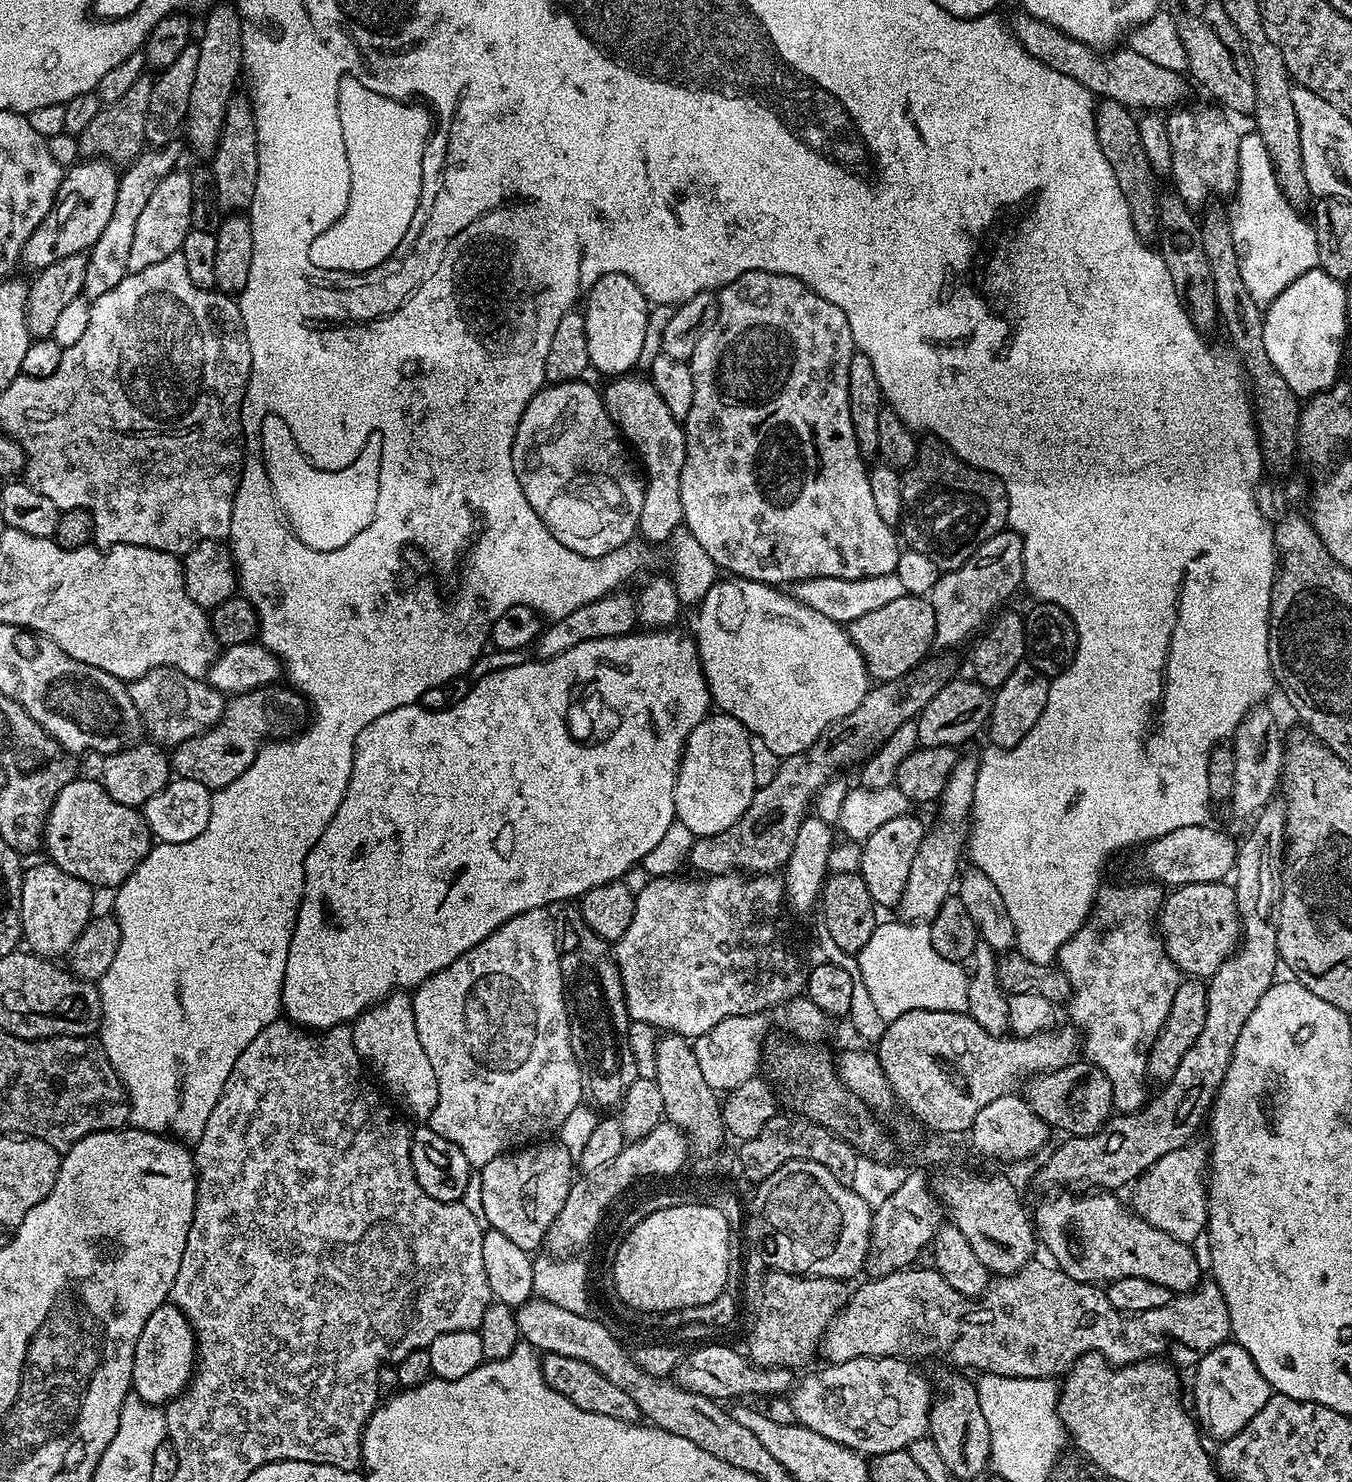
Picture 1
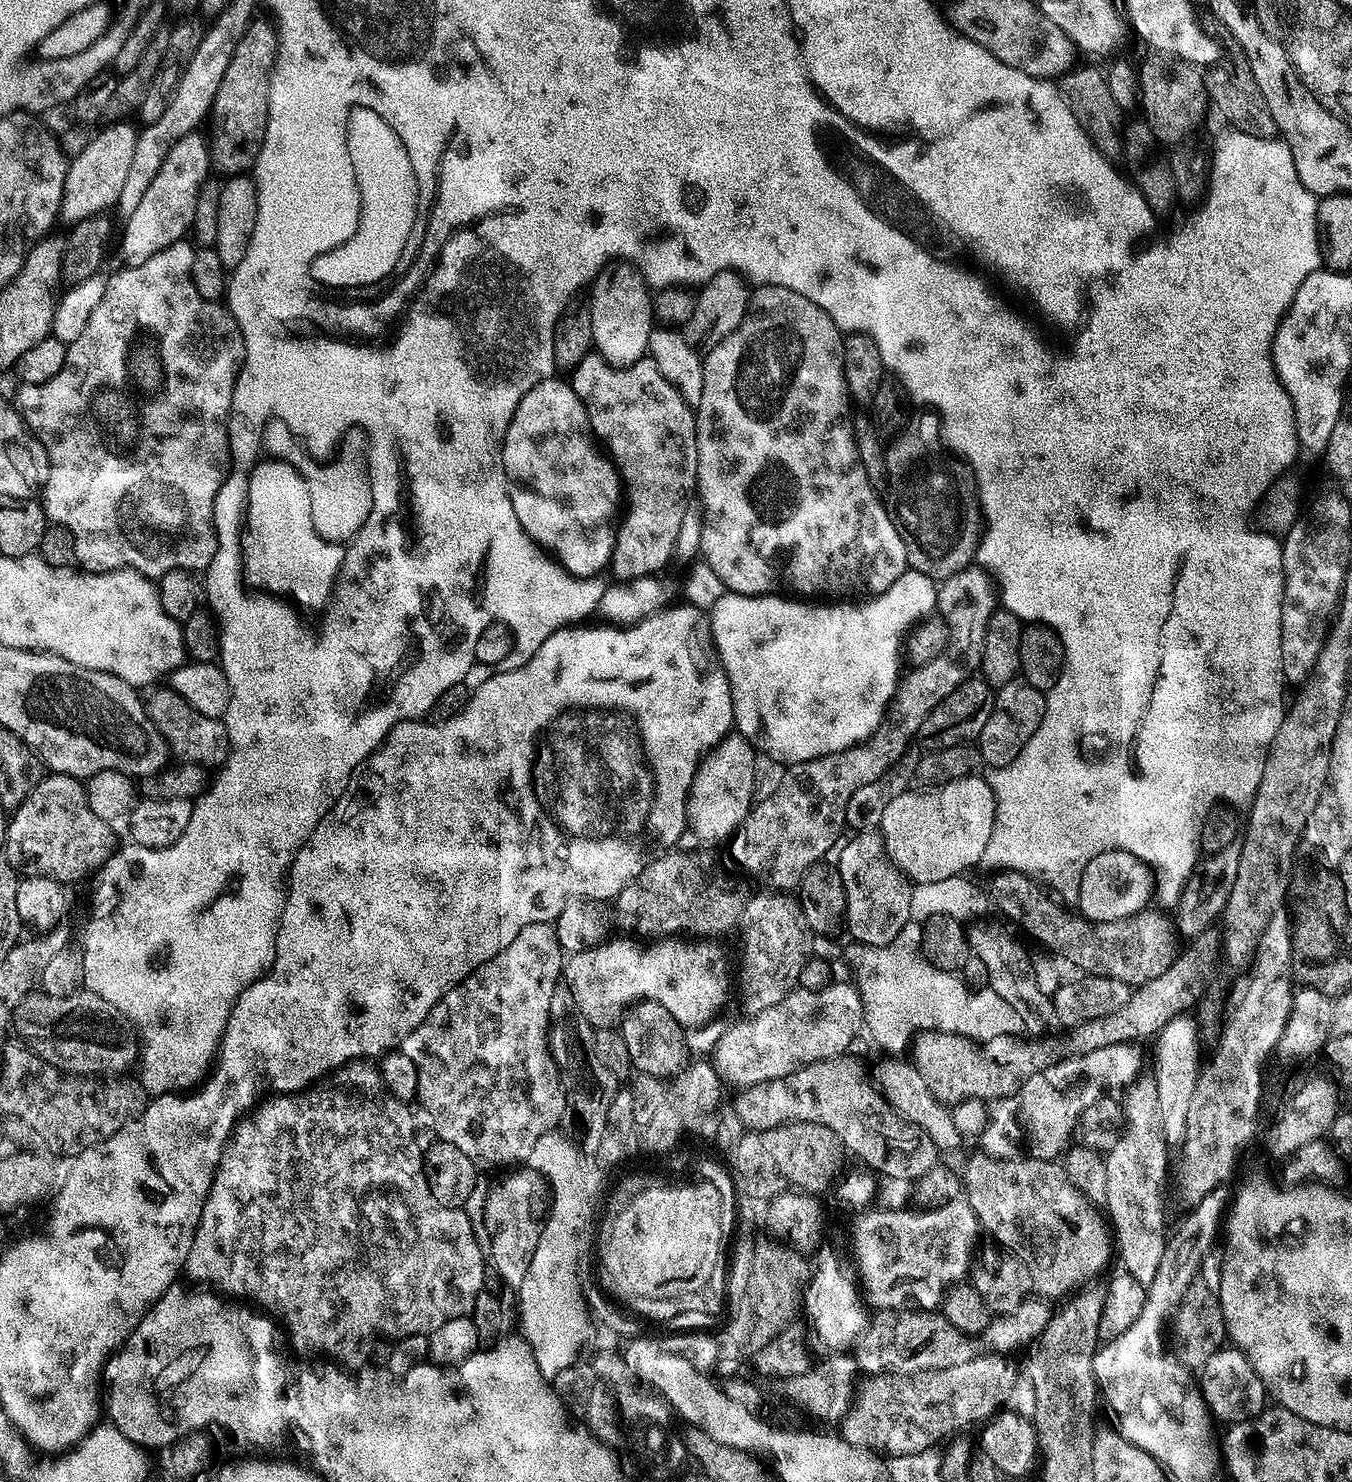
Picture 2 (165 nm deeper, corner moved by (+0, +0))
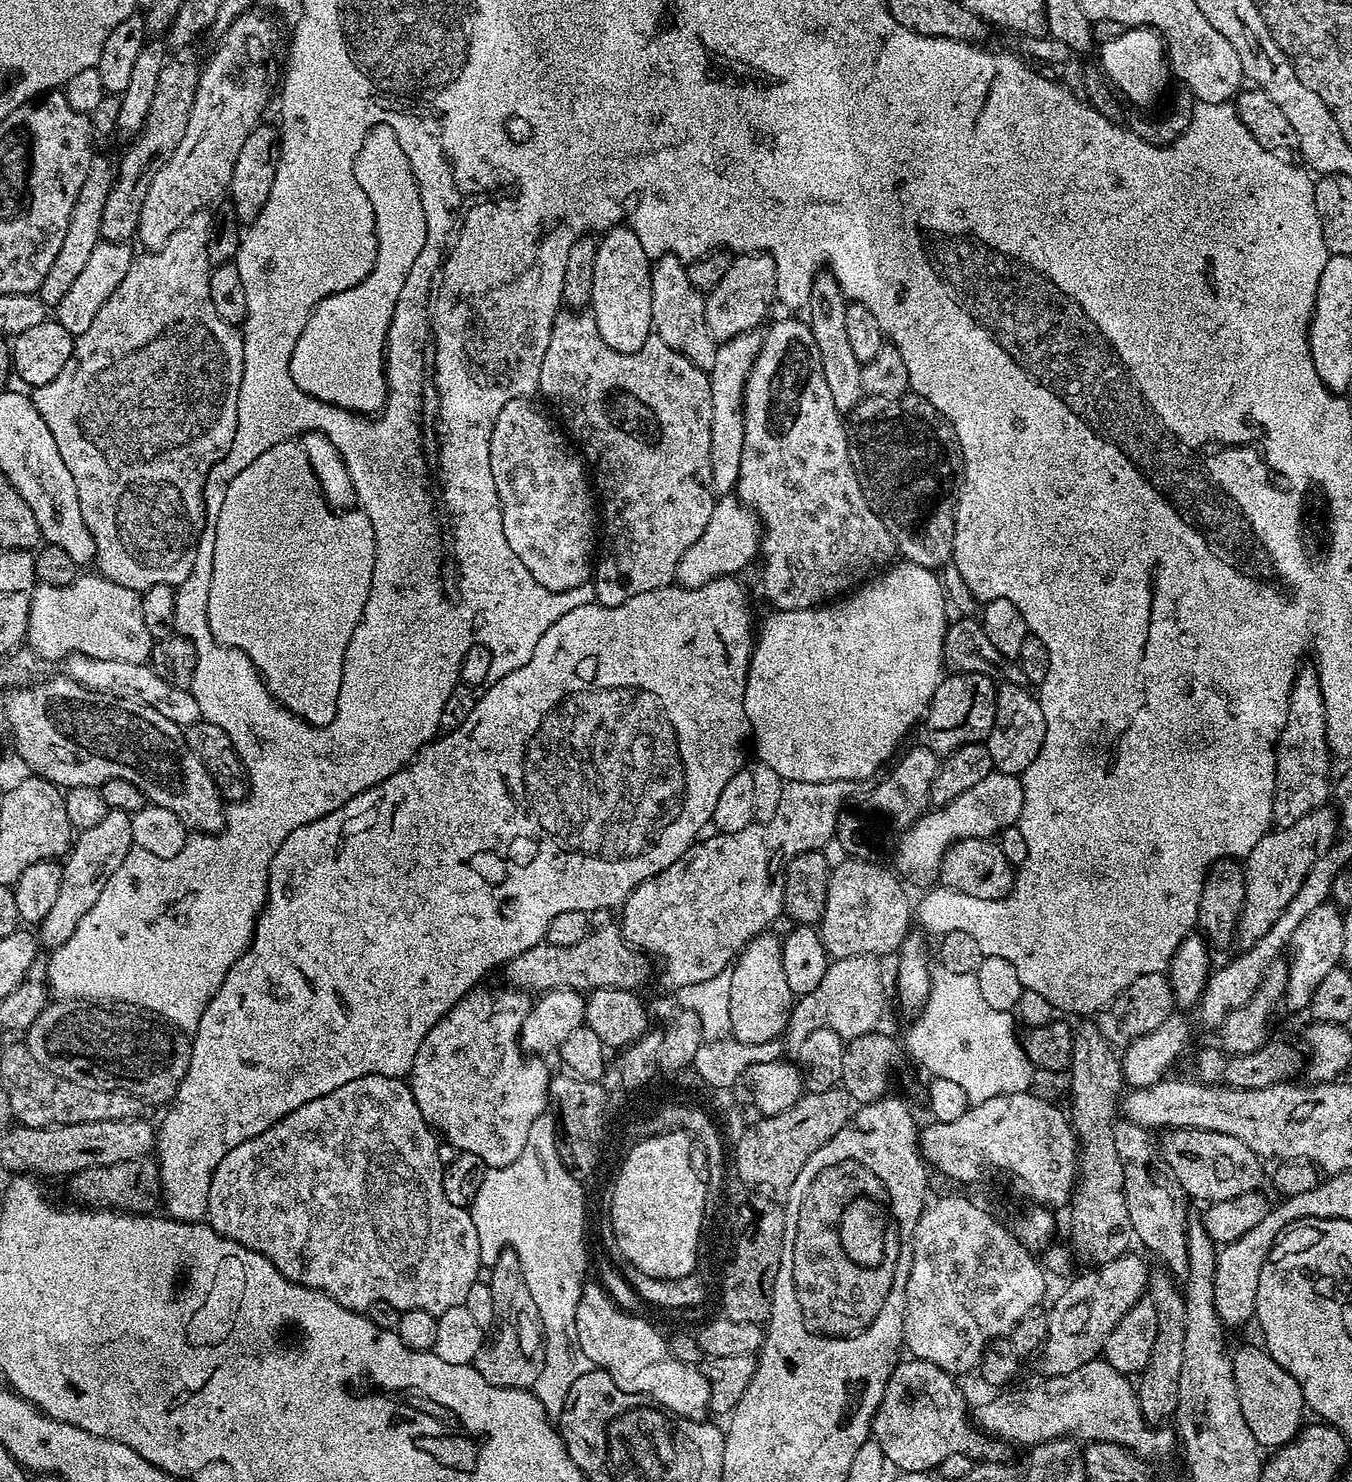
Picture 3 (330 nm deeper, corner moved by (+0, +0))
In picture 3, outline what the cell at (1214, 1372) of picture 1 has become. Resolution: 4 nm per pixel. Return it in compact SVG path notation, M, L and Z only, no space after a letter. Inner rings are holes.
M1263 1347L1240 1348L1231 1353L1233 1374L1237 1384L1238 1402L1242 1414L1261 1449L1275 1450L1295 1439L1302 1427L1300 1419L1306 1416L1302 1390L1294 1378Z

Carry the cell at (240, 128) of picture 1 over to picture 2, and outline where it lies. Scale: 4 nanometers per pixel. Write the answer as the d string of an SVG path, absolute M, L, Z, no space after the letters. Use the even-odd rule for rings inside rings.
M253 19L242 34L238 46L234 50L234 58L230 58L230 66L226 66L226 74L222 74L222 86L218 86L216 100L212 103L212 112L220 112L220 121L216 124L216 133L210 136L210 151L215 171L225 174L247 173L256 163L256 155L260 152L260 144L264 140L264 127L267 122L268 99L270 98L270 69L276 63L276 53L280 40L276 36L276 26L271 19Z

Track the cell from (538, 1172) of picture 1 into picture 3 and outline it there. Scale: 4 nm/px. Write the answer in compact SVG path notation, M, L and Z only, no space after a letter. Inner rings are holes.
M511 1250L501 1252L490 1266L492 1277L487 1281L490 1294L494 1294L496 1322L490 1329L486 1343L476 1355L474 1366L486 1382L503 1388L531 1389L544 1365L544 1331L542 1318L538 1318L538 1305L530 1295L522 1274L518 1254Z

